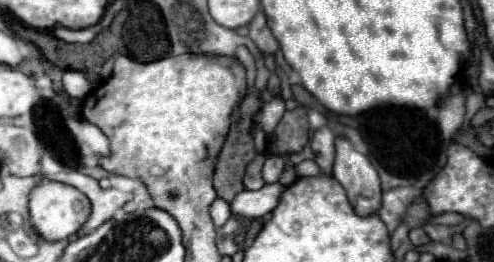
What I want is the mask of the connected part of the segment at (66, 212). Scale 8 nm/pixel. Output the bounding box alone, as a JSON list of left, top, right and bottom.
[29,175,91,241]

